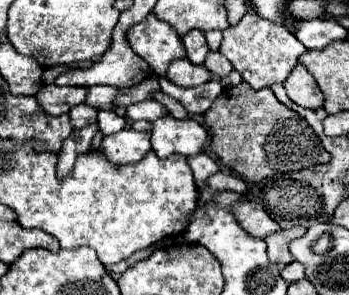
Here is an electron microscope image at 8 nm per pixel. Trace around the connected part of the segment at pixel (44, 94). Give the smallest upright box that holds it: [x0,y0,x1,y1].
[37,85,87,115]

